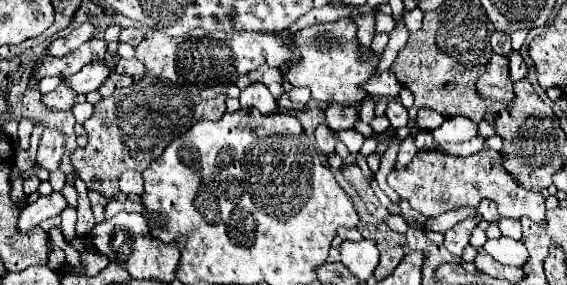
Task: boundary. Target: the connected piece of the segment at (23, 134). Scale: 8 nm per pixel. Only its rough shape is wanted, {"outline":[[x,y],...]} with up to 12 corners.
{"outline":[[19,122],[19,148],[29,150],[31,122]]}

